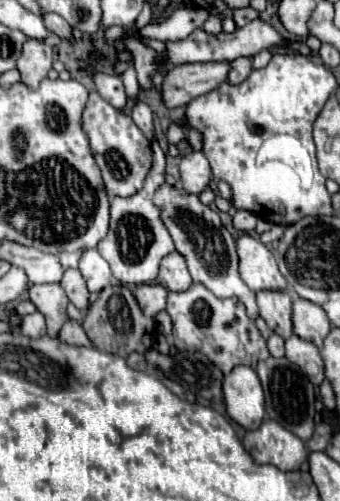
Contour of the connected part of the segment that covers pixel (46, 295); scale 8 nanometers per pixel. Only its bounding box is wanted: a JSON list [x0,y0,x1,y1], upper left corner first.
[30,284,68,336]

